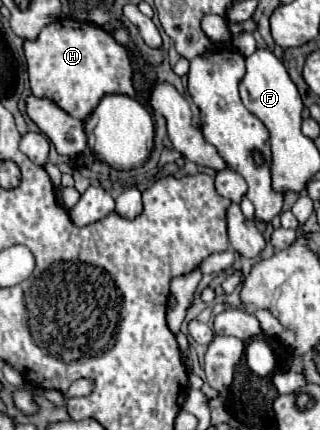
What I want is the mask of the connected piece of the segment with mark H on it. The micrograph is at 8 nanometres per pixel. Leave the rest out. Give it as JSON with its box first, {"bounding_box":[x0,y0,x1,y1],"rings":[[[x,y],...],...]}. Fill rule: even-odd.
{"bounding_box":[25,18,135,120],"rings":[[[59,18],[45,26],[35,42],[25,42],[25,56],[33,94],[55,102],[77,120],[85,120],[107,94],[135,96],[133,68],[127,50],[95,24],[75,18]]]}

